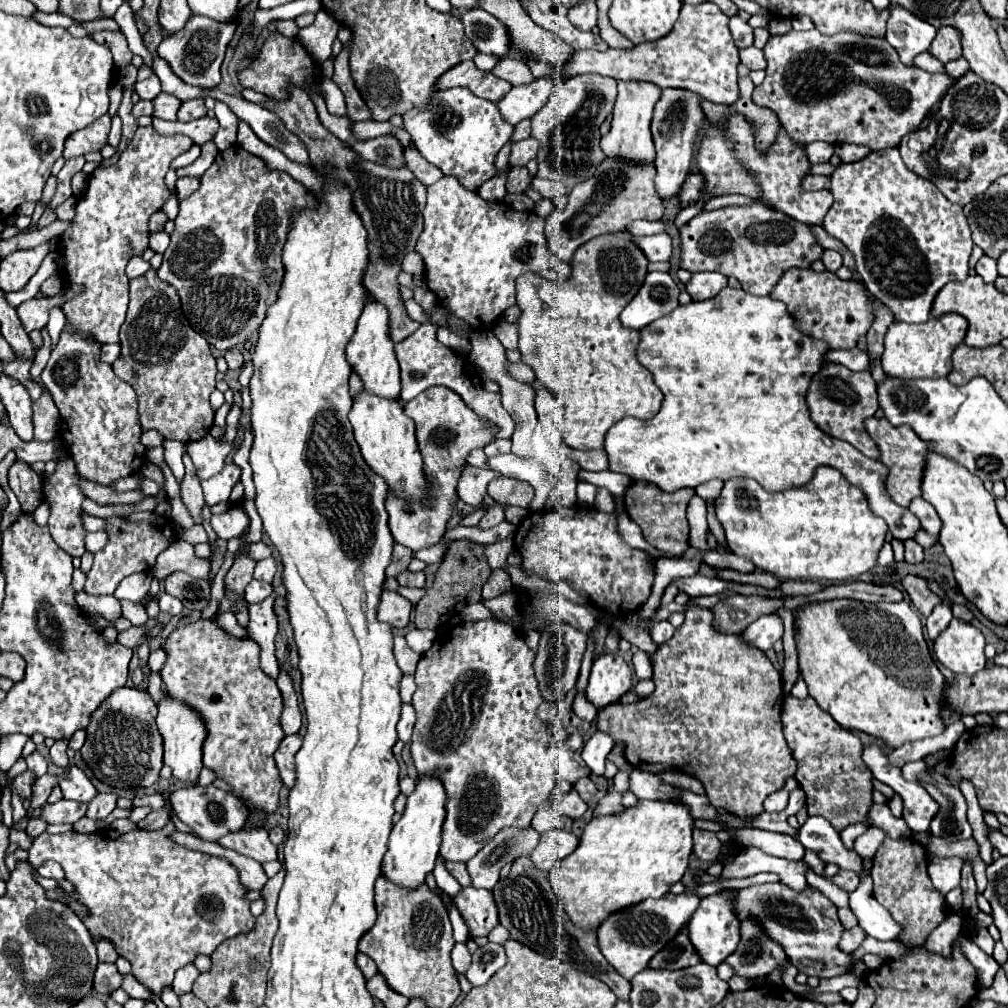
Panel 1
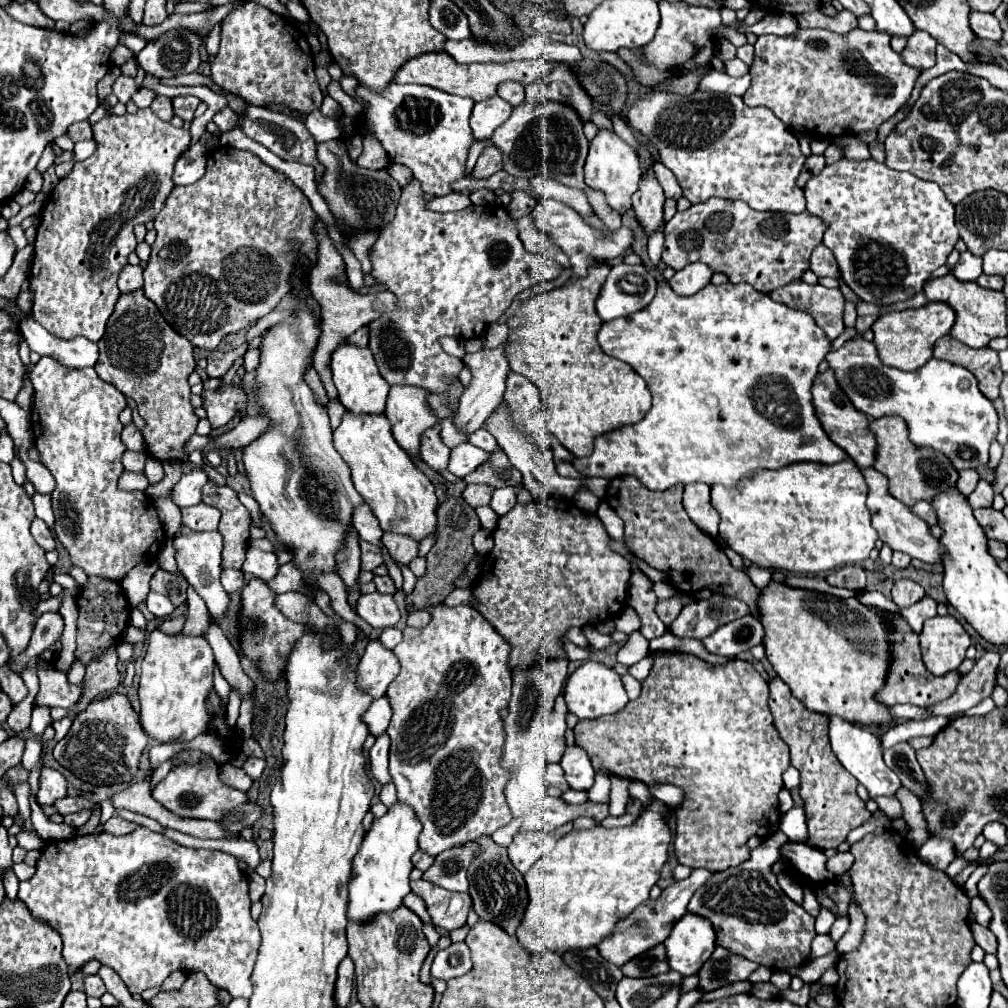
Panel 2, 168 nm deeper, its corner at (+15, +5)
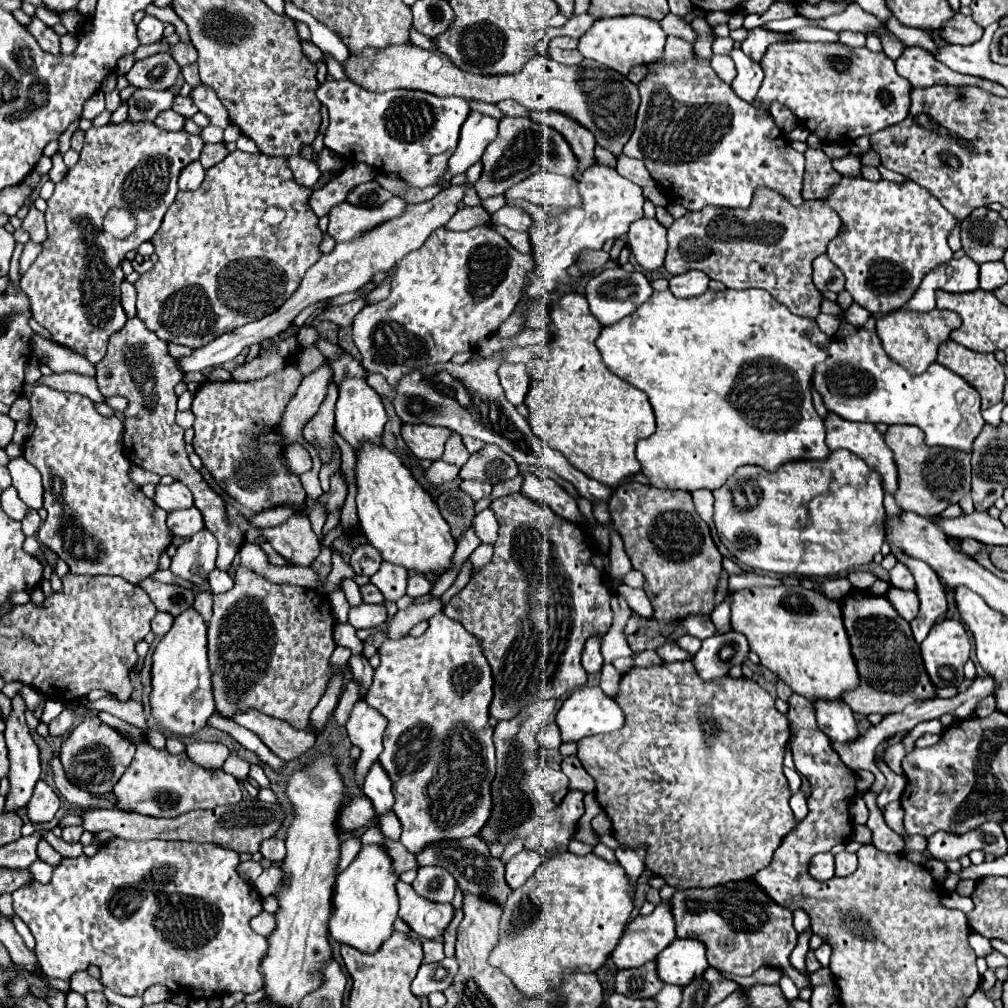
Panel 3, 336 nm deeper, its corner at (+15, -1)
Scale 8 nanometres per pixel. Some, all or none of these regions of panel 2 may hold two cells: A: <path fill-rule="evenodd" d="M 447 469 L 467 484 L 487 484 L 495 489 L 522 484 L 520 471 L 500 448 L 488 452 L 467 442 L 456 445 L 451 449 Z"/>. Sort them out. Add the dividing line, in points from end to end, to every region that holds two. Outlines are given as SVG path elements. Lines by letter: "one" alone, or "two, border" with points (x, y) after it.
A: two, border (491, 452), (486, 460), (463, 477)

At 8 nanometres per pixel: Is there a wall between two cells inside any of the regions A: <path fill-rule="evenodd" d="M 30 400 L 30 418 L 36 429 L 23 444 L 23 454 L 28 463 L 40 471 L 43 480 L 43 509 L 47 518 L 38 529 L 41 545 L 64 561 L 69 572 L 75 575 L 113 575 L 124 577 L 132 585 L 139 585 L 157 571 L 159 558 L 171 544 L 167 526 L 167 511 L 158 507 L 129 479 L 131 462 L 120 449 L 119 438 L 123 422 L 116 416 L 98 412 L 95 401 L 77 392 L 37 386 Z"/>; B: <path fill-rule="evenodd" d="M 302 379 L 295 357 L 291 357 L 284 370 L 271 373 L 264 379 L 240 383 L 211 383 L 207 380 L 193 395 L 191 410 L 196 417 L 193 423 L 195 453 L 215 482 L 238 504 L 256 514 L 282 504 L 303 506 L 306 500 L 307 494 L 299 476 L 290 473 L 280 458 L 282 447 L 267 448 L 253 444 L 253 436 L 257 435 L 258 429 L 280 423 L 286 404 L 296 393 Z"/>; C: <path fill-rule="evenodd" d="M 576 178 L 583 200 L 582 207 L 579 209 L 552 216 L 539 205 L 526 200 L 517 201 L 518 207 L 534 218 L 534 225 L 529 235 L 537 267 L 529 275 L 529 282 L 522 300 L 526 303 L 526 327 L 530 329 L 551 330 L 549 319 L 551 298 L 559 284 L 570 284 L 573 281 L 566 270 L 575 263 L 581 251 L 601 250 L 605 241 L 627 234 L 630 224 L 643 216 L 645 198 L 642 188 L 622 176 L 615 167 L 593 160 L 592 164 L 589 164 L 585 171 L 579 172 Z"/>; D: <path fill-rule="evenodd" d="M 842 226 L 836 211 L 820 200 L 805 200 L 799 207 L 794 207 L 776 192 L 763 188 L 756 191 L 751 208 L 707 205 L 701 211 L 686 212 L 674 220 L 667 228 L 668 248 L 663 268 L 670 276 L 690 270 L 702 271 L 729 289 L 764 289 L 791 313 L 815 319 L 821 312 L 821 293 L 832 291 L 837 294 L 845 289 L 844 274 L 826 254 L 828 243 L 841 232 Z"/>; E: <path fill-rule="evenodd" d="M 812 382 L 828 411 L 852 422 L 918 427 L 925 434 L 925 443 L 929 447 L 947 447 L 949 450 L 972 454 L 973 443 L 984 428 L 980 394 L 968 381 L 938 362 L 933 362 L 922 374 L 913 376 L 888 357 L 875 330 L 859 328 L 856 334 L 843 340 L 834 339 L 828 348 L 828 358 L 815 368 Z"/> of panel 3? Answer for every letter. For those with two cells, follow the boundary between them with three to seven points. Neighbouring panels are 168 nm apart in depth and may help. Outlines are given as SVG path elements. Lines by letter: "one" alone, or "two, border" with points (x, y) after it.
A: one
B: one
C: one
D: two, border (825, 254), (820, 254), (811, 263), (813, 284), (821, 292)
E: one

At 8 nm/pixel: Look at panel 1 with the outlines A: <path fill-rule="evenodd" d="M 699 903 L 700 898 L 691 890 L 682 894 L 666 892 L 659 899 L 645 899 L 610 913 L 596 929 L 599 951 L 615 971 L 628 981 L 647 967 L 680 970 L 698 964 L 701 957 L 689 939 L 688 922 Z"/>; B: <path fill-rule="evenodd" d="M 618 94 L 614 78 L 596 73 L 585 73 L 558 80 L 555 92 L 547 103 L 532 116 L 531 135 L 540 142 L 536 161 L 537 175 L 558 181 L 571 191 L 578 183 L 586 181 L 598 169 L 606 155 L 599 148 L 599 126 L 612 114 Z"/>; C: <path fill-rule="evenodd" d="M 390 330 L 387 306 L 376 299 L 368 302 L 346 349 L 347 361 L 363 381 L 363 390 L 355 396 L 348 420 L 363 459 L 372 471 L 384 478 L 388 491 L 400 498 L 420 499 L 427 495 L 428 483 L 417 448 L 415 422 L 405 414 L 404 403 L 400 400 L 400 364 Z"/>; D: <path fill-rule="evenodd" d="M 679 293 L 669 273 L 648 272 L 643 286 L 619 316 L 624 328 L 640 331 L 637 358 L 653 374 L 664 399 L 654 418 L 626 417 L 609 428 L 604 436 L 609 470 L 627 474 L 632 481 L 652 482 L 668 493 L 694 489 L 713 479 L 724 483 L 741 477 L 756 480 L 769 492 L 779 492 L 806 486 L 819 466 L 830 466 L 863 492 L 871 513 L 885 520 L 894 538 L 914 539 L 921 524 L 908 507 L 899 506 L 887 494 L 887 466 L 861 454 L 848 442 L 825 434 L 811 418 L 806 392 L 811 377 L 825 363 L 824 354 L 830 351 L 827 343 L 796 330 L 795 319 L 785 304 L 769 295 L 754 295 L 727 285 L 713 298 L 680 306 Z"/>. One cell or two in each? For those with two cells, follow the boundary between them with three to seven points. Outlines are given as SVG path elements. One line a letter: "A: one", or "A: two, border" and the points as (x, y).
A: two, border (687, 927), (684, 926), (648, 962), (648, 966)
B: one
C: two, border (363, 389), (383, 397), (399, 398)
D: two, border (679, 306), (677, 305), (665, 316), (651, 321), (640, 331)

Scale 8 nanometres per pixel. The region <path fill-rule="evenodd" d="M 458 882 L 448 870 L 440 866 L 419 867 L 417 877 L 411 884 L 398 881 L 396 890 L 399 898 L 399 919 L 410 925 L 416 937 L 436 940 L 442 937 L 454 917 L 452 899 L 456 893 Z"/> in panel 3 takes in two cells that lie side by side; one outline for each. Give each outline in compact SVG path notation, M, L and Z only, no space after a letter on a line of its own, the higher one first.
M440 866L419 867L412 883L416 893L435 903L450 903L454 899L458 882L448 870Z
M398 881L399 919L410 925L416 937L436 940L442 937L454 917L450 903L435 903L416 893L412 884Z

